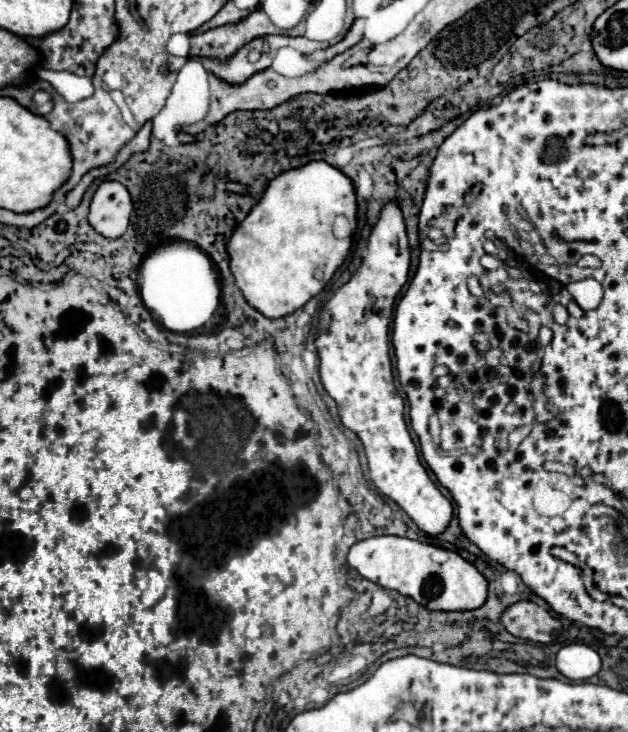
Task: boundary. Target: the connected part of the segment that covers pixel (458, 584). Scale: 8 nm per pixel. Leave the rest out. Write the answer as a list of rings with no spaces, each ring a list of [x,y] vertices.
[[[372,536],[368,540],[356,542],[350,548],[348,564],[358,570],[360,576],[410,596],[428,610],[476,610],[486,602],[488,594],[486,578],[470,562],[450,550],[410,538]]]

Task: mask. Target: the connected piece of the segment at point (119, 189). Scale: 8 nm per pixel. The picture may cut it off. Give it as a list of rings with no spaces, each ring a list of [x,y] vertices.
[[[102,182],[90,204],[88,222],[106,238],[118,238],[128,228],[132,200],[120,182]]]

